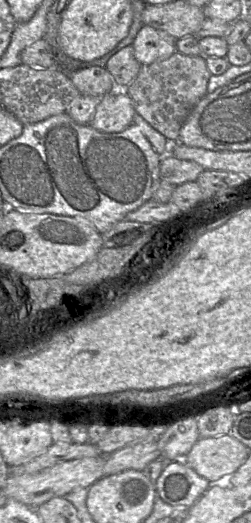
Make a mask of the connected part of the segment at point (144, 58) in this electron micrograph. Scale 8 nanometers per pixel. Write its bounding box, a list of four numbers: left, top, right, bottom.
[132,25,177,65]

